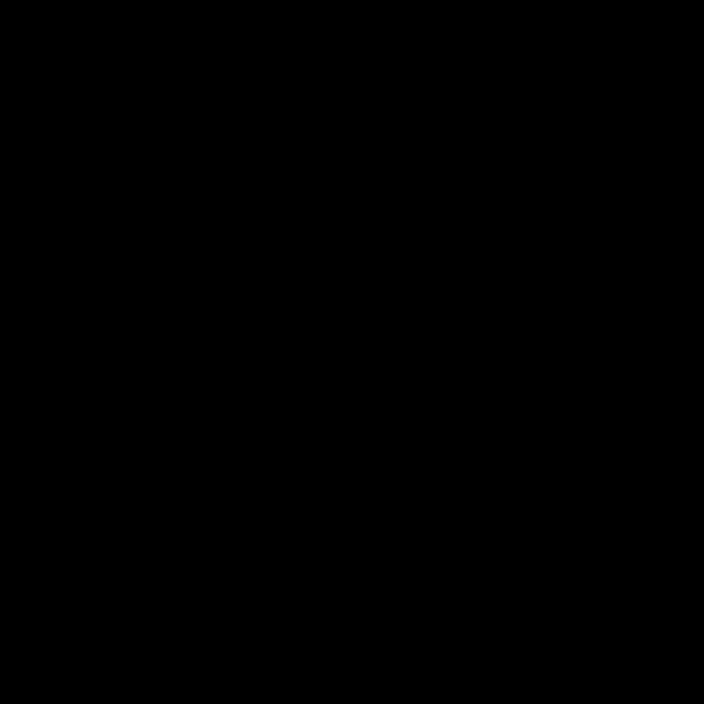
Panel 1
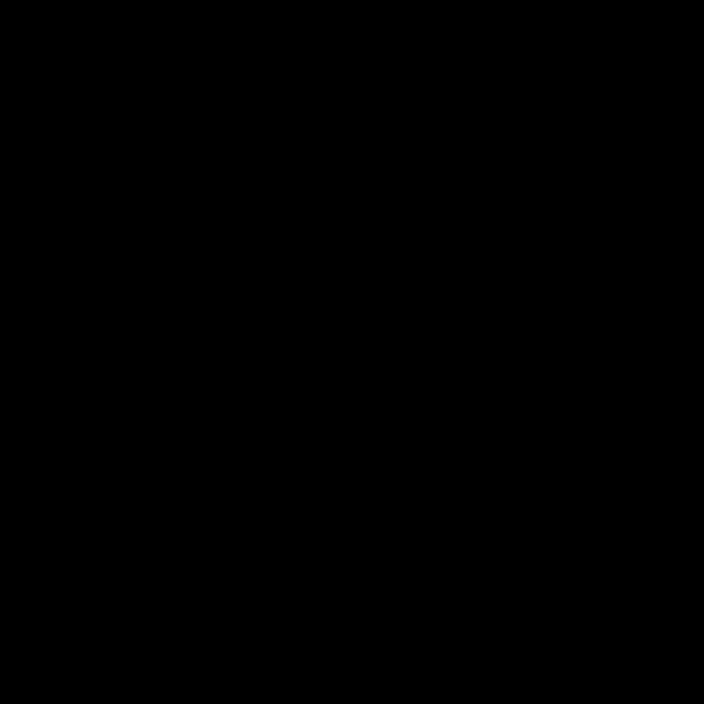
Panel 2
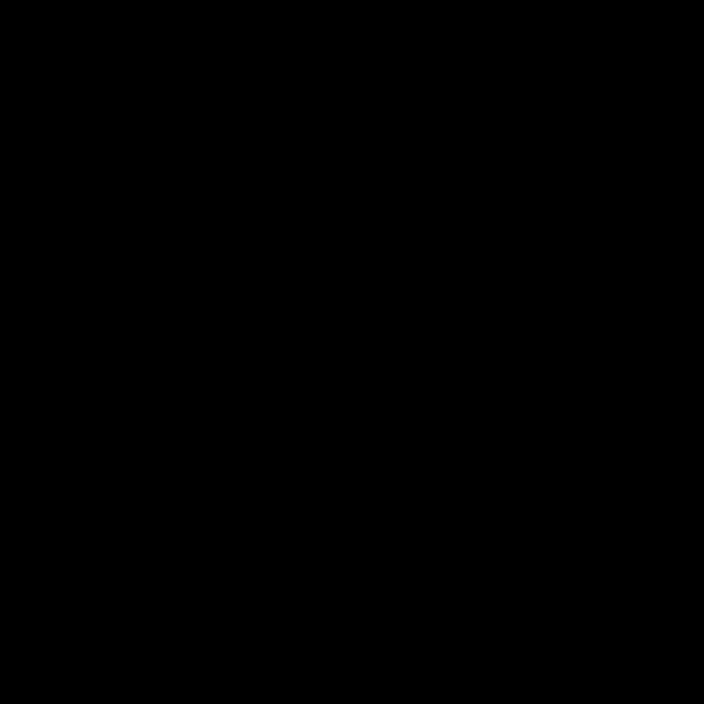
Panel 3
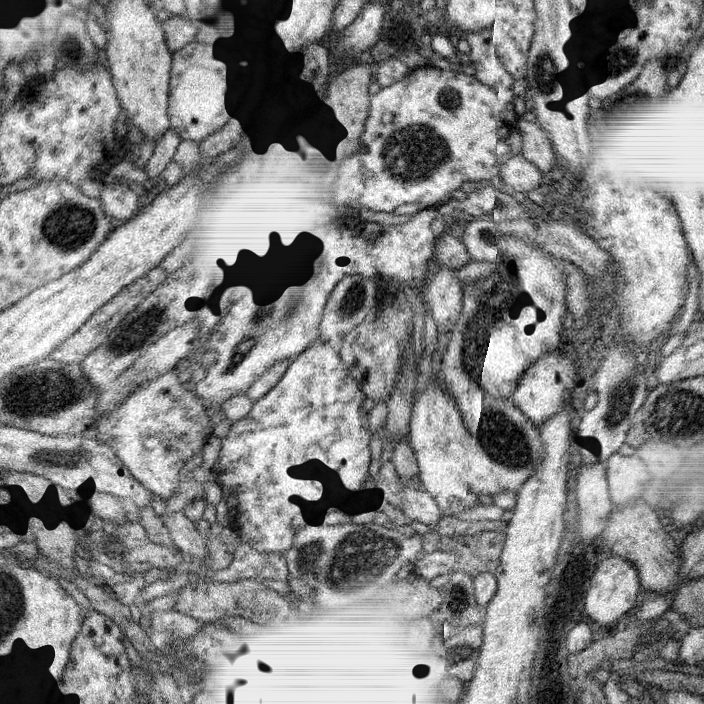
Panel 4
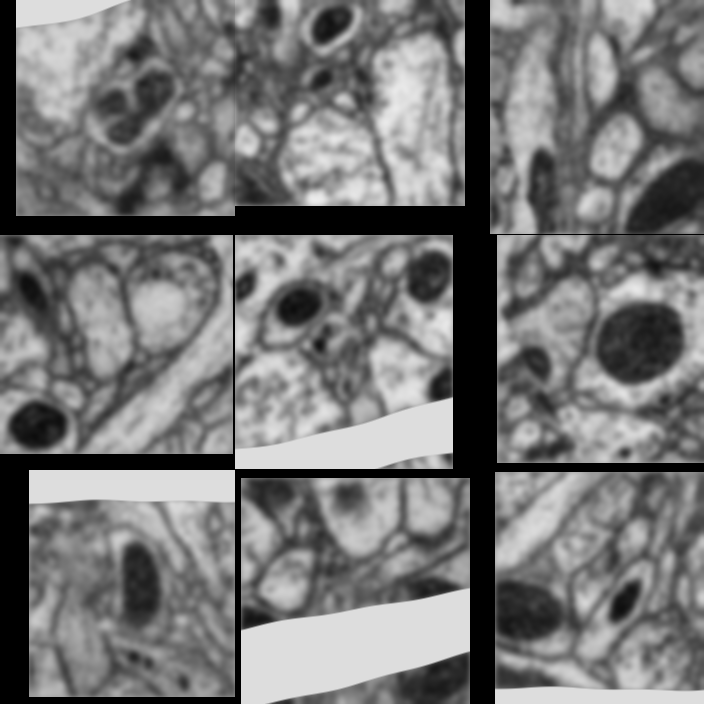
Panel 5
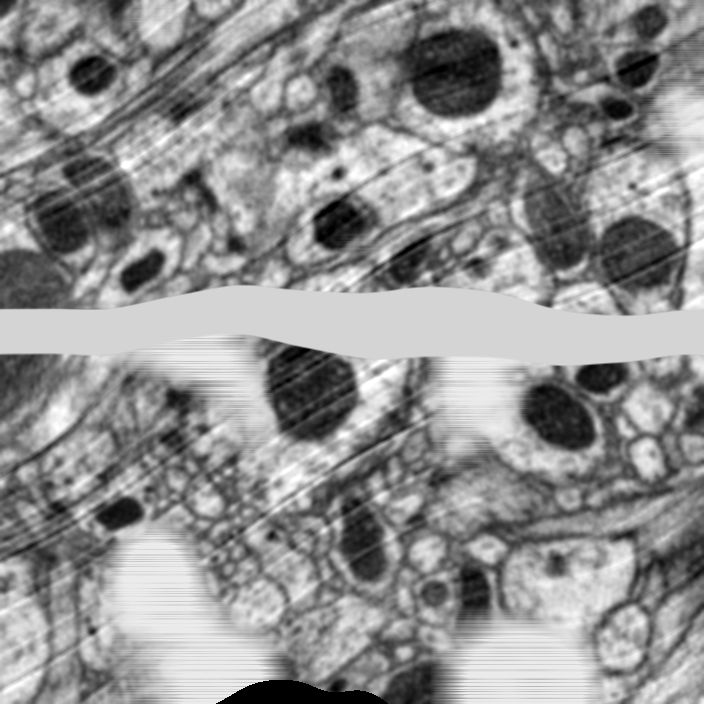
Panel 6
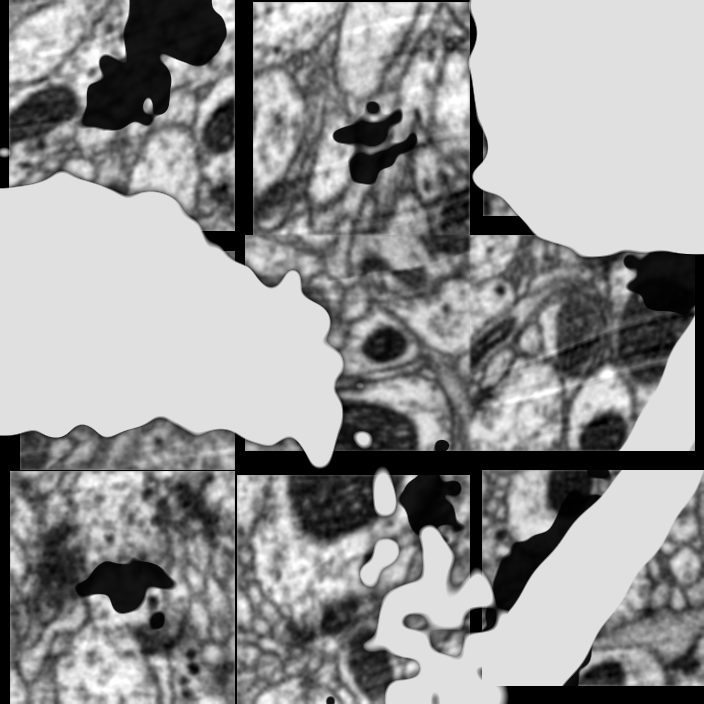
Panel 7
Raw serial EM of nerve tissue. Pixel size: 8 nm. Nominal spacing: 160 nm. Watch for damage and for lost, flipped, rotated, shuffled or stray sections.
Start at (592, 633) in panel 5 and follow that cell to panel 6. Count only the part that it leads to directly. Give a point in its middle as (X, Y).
(155, 254)

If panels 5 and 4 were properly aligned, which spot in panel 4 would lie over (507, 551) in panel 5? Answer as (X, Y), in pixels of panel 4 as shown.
(12, 339)

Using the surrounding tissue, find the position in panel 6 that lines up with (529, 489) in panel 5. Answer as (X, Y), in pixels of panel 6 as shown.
(91, 124)

